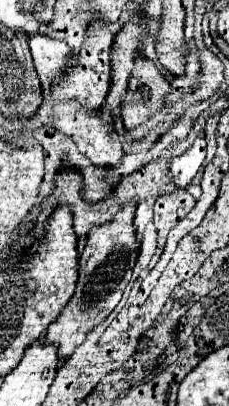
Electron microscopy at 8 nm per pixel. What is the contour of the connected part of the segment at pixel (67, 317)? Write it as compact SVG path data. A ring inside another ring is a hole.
M125 203L111 223L95 227L87 237L85 251L79 257L79 279L75 293L67 303L67 307L57 317L57 321L49 325L45 335L47 345L57 343L57 355L61 363L73 355L73 351L85 341L87 333L99 323L103 323L107 315L115 309L115 305L121 301L121 295L131 279L131 271L137 261L133 215L135 215L135 205Z

